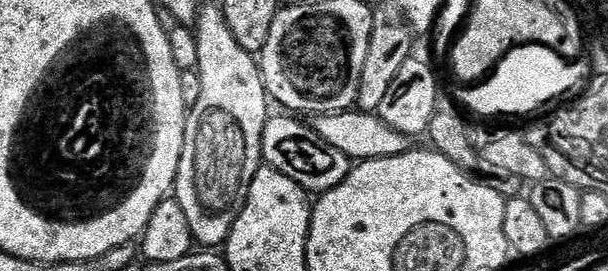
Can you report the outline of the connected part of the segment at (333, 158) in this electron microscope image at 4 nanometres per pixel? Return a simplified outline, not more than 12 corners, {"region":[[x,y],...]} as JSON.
{"region":[[293,115],[263,127],[264,164],[310,194],[347,179],[351,162]]}

